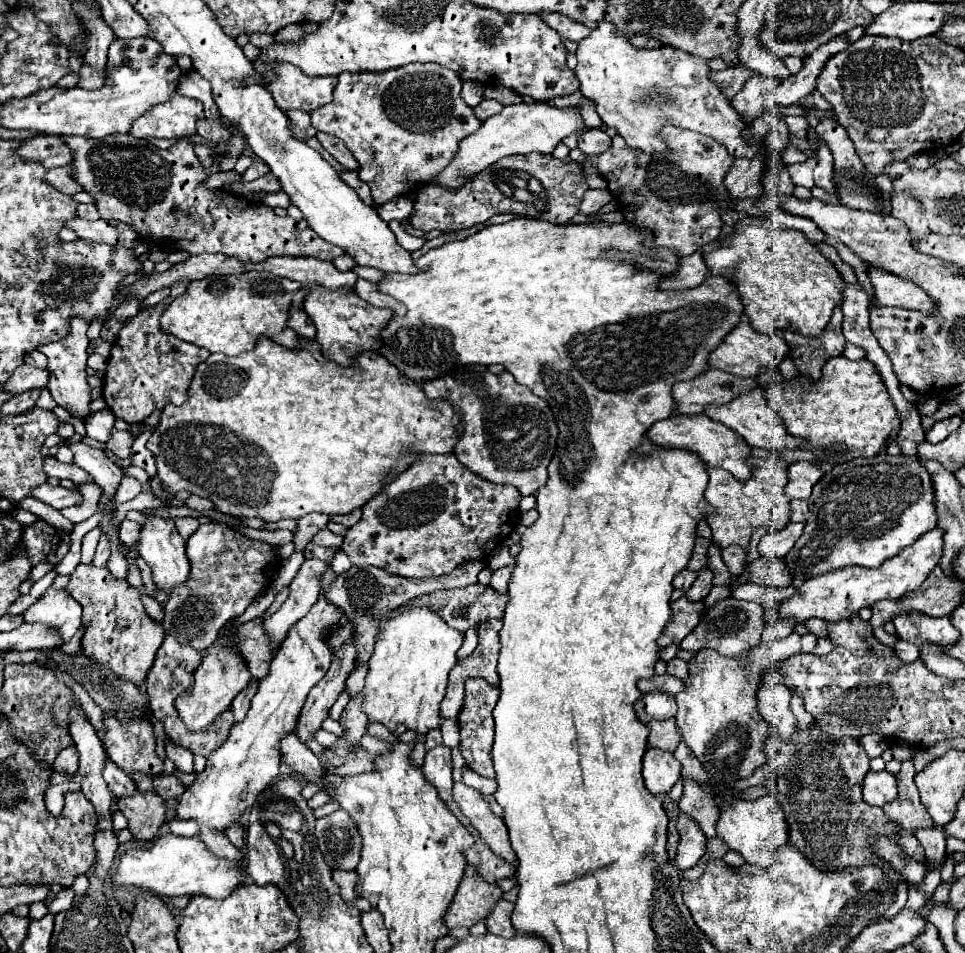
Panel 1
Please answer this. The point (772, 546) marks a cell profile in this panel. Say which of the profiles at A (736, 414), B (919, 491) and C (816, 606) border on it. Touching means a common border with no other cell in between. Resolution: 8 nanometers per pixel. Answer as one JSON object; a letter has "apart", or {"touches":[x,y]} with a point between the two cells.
{"A":"apart","B":{"touches":[796,540]},"C":"apart"}

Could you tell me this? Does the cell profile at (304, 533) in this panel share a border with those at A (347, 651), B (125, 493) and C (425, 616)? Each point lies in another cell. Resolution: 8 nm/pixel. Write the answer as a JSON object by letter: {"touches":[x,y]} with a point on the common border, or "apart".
{"A":"apart","B":"apart","C":"apart"}

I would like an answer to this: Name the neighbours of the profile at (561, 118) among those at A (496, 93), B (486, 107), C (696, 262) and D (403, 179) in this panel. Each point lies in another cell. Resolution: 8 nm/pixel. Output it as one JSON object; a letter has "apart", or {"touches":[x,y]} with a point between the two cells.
{"A":{"touches":[513,104]},"B":{"touches":[494,114]},"C":"apart","D":{"touches":[456,152]}}

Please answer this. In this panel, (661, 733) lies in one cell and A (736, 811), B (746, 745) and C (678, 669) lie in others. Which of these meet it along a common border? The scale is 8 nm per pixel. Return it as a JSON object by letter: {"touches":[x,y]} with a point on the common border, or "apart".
{"A":"apart","B":{"touches":[677,728]},"C":"apart"}

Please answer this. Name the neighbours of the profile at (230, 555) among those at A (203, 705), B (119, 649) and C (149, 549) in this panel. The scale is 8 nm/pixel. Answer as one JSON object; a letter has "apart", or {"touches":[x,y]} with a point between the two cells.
{"A":{"touches":[215,641]},"B":{"touches":[163,628]},"C":{"touches":[189,569]}}

